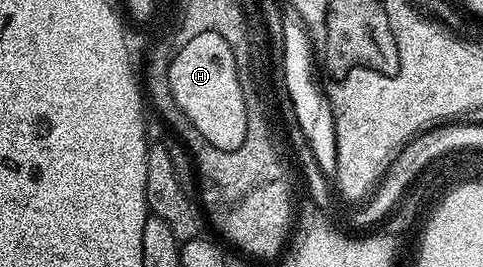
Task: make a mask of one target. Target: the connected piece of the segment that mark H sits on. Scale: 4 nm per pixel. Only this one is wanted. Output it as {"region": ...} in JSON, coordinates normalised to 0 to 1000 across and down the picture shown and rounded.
{"region":[[[451,120],[402,131],[358,195],[352,251],[356,356],[389,453],[449,558],[487,566],[505,543],[511,442],[505,360],[491,300],[489,228],[472,154]]]}

